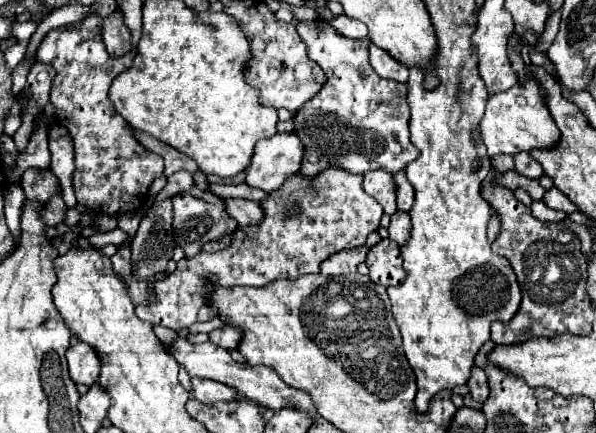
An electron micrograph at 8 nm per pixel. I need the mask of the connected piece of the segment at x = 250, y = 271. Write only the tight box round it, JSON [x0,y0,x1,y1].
[137,167,383,331]

